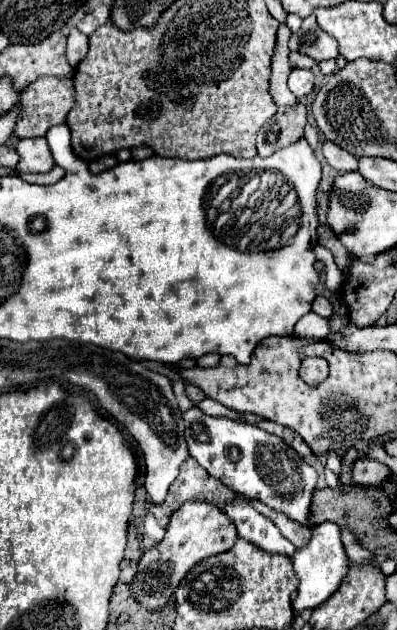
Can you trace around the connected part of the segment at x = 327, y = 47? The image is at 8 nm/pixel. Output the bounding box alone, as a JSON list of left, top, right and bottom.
[288,16,338,62]

